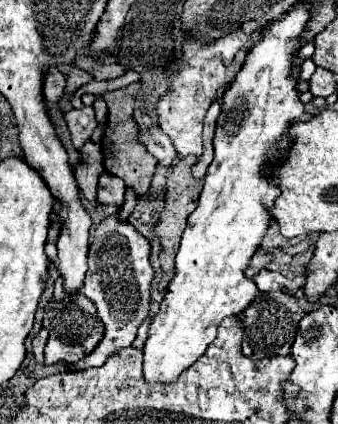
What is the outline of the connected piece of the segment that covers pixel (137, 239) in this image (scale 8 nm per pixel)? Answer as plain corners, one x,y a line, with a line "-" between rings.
120,212
110,214
98,224
98,228
94,230
94,242
90,244
88,274
82,292
96,306
96,314
104,324
104,338
92,350
92,354
86,356
86,360
68,366
68,370
76,372
88,366
102,366
110,354
132,346
138,326
150,312
150,284
154,278
150,254
150,242
132,224
120,220

